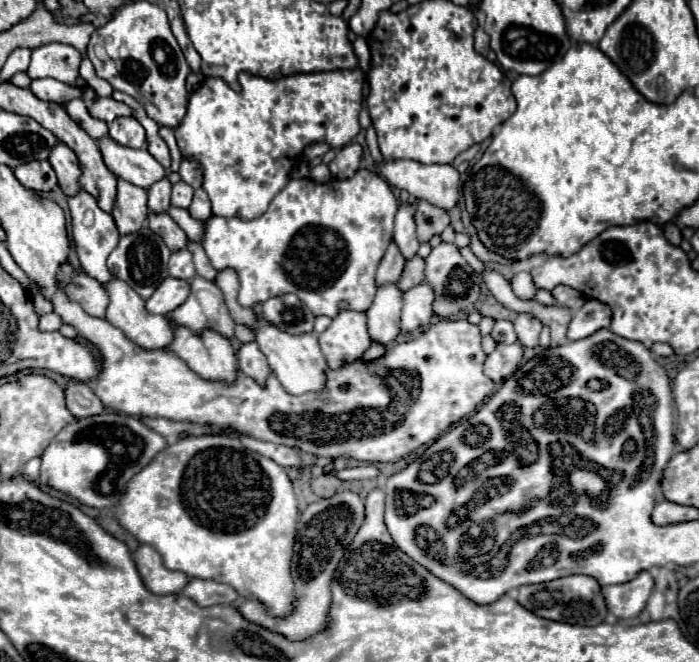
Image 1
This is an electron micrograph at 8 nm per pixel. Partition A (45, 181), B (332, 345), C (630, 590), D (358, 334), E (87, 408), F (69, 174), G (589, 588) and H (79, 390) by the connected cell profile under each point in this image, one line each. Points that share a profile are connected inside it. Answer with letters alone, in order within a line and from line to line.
A
B D
C
E H
F
G

